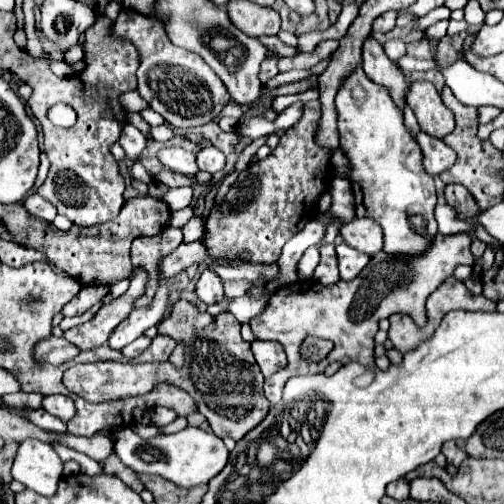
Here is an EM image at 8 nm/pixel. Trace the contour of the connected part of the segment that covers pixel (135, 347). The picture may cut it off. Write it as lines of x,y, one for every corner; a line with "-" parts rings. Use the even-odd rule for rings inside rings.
141,335
141,337
135,339
133,343
129,343
121,353
123,353
127,359
135,359
135,357
137,357
137,355
139,355
139,353
149,345
149,343
151,343
151,339
145,337
145,335

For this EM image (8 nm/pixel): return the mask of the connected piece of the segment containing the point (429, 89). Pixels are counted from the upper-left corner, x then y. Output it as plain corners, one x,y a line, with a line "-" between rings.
415,81
407,91
407,103
417,115
421,131
443,139
455,129
455,117
445,107
439,91
429,81

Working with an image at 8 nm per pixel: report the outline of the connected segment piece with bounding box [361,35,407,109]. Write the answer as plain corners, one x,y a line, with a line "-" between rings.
371,35
367,37
367,43
363,43
361,67
371,81
375,81
379,85
387,85
393,101
399,105
399,109
403,109
403,97
405,97
405,89
407,89
405,77
397,69
397,65
387,59
383,47

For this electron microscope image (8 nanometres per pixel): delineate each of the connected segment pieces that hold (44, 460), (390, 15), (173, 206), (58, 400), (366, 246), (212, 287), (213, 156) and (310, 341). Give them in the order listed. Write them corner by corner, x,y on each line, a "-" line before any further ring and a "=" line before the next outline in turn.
27,439
19,443
13,463
15,481
23,483
27,489
33,489
39,495
49,497
57,491
61,473
63,461
49,443
43,443
39,439
=
387,11
387,13
383,13
381,17
375,19
375,23
373,23
373,31
381,31
381,33
391,31
391,29
395,27
395,19
397,19
397,13
395,13
395,11
=
191,186
170,188
163,196
163,201
171,211
180,210
190,205
194,190
=
51,395
51,397
45,397
43,399
43,409
47,413
51,413
53,417
61,419
63,423
71,421
71,417
75,417
77,409
73,405
73,399
71,397
65,397
65,395
=
353,219
341,227
341,235
347,245
367,255
375,255
383,249
383,231
379,223
371,219
=
205,269
201,273
201,279
197,283
197,289
195,289
197,297
201,301
205,301
207,305
213,305
213,303
219,303
223,301
223,281
219,279
217,273
213,273
211,269
=
203,147
197,153
197,167
199,171
209,171
211,175
215,175
225,167
225,155
215,147
=
305,337
305,341
301,343
301,357
309,359
309,361
323,361
333,349
333,343
327,339
319,339
319,337

